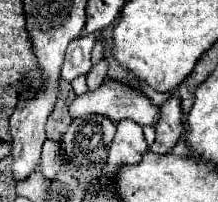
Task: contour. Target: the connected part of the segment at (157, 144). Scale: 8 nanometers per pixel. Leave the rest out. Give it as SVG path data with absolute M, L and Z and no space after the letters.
M172 97L160 109L162 109L162 119L154 125L154 129L156 129L156 141L150 147L150 151L154 151L154 153L170 153L172 147L178 143L178 139L182 135L182 129L184 129L182 127L180 99Z

